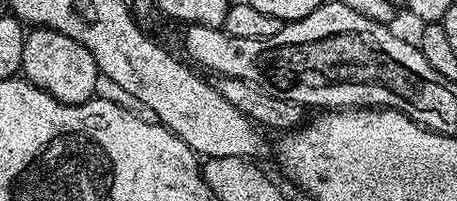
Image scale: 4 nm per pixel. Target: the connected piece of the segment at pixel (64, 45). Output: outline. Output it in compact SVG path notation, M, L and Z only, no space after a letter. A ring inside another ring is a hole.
M43 26L33 27L25 35L20 72L23 79L63 104L81 104L93 99L96 96L95 86L102 79L94 54L90 54L82 42L74 42L74 38Z

